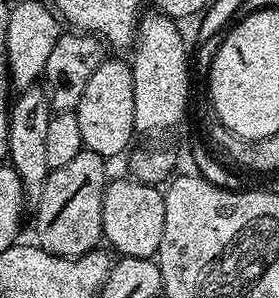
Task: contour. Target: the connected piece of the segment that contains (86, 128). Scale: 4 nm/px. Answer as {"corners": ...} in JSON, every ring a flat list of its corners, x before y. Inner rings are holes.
{"corners":[[104,59,97,70,93,70,93,78,89,78,85,94,81,94,81,102,74,114,77,122,81,122,81,138,86,151,95,152,104,158,119,156,123,151,126,153,132,147,131,136,136,135,130,63,126,59]]}

